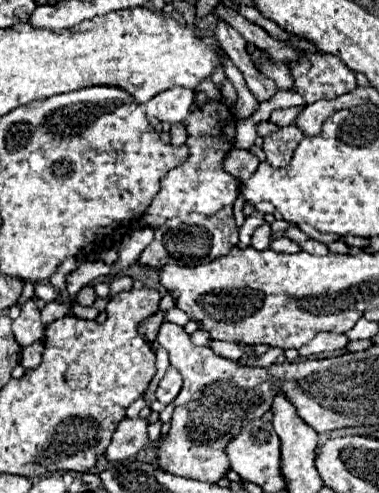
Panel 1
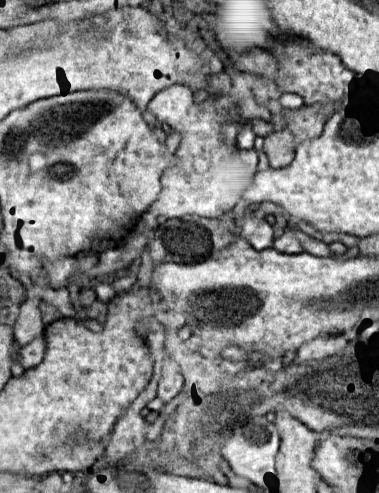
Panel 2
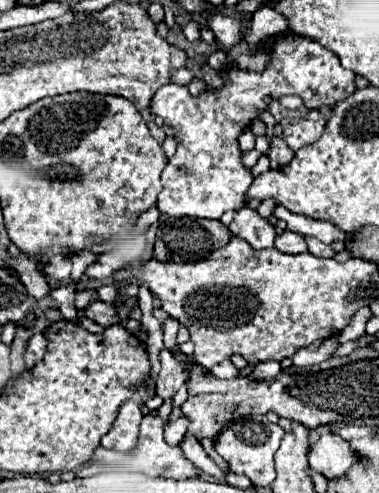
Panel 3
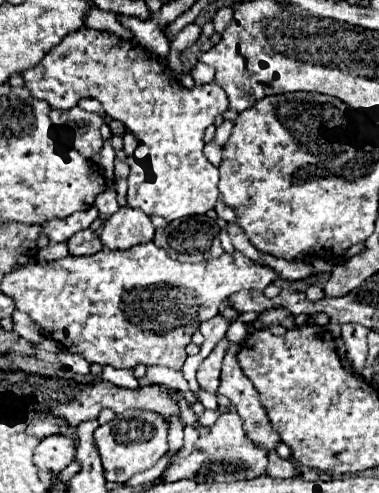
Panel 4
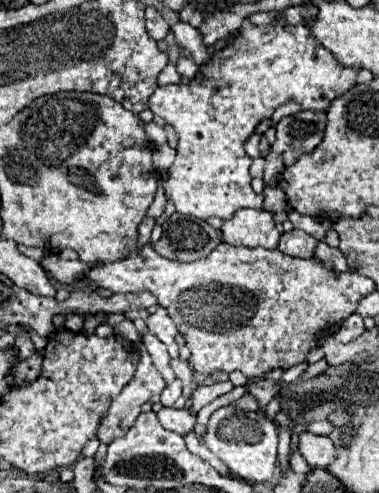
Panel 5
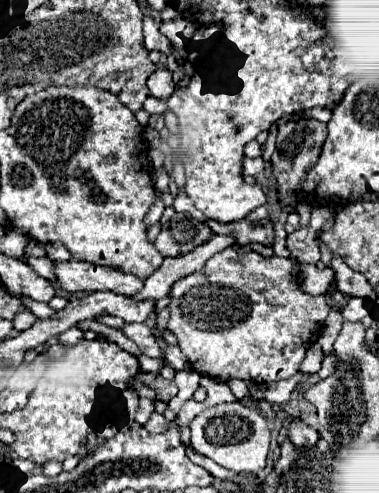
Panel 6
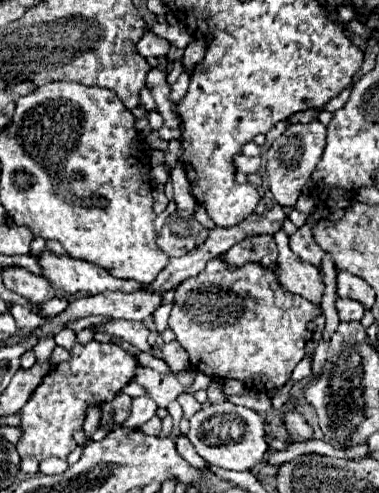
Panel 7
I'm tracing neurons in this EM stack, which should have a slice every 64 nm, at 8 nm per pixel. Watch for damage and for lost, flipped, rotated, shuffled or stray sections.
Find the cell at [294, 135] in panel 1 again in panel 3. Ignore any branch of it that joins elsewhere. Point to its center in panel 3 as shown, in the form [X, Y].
[280, 157]

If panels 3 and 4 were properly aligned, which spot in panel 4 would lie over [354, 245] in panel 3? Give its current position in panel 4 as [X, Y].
[24, 245]

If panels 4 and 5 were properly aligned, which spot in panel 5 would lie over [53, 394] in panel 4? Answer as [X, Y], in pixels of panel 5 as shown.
[325, 394]

